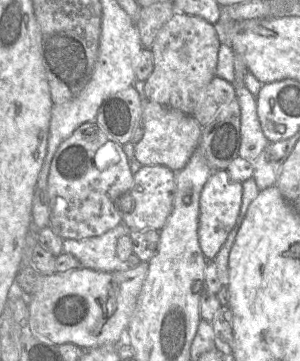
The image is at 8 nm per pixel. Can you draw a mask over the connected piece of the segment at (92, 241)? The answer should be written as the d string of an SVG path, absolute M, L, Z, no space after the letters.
M119 224L114 229L97 237L82 240L63 239L63 251L76 257L82 266L102 272L129 270L127 261L121 261L116 254L119 238L129 235L130 229Z

